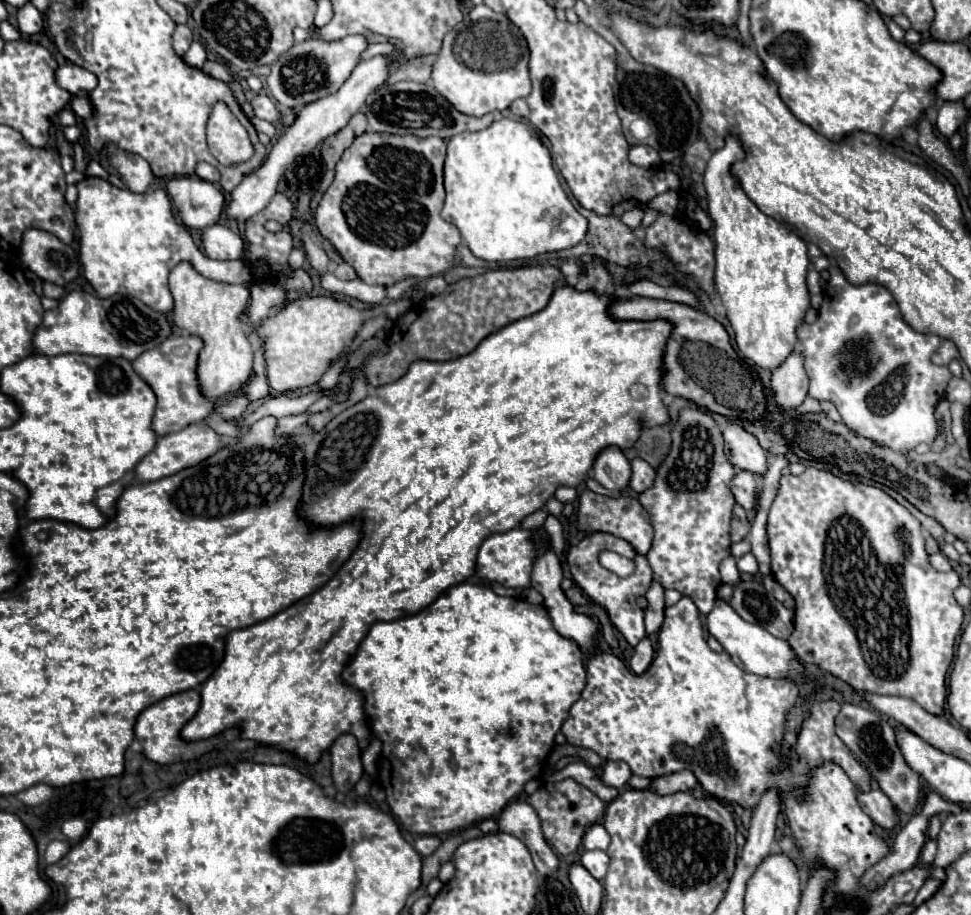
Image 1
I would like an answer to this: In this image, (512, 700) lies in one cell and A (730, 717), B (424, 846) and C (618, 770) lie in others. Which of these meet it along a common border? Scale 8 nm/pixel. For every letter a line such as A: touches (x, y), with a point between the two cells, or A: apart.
A: touches (578, 696)
B: touches (428, 834)
C: apart

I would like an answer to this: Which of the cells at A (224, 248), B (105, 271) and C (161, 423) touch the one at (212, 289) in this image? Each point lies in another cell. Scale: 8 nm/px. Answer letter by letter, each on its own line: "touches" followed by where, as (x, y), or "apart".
A: apart
B: touches (203, 276)
C: touches (197, 371)

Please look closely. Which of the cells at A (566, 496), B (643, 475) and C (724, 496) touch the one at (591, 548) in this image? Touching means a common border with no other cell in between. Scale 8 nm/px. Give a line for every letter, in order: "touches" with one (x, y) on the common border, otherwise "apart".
A: apart
B: apart
C: touches (649, 566)

